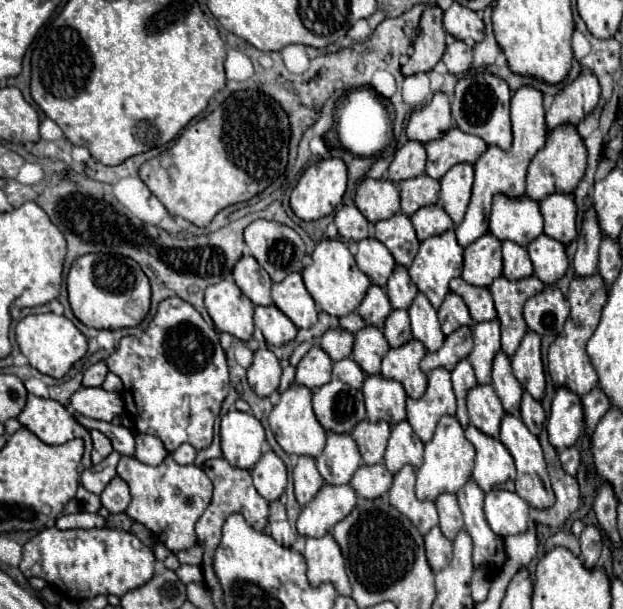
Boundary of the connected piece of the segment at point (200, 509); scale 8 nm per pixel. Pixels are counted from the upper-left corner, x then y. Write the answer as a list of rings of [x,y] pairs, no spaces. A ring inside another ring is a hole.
[[[123,456],[119,460],[117,474],[131,488],[133,500],[127,508],[127,516],[131,520],[147,526],[153,536],[163,542],[171,552],[193,548],[197,544],[195,522],[209,506],[213,492],[213,484],[201,468],[197,468],[195,464],[181,466],[171,456],[167,456],[159,466],[147,466],[137,462],[133,456]]]

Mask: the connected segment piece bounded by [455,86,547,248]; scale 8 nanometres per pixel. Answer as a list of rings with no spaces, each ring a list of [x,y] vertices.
[[[523,86],[513,92],[511,100],[511,122],[513,122],[513,146],[509,152],[489,146],[487,152],[475,162],[475,182],[471,202],[467,206],[465,220],[455,228],[455,236],[459,246],[469,246],[483,234],[487,234],[487,222],[491,214],[491,200],[495,194],[505,194],[507,198],[521,198],[525,194],[525,178],[527,166],[531,158],[545,146],[547,128],[545,128],[545,108],[543,94],[531,86]]]

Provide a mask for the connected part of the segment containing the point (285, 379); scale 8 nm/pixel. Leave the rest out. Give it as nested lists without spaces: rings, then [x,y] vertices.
[[[285,366],[283,368],[283,374],[281,374],[281,384],[279,384],[279,394],[283,394],[291,384],[293,384],[293,380],[295,380],[295,366]]]

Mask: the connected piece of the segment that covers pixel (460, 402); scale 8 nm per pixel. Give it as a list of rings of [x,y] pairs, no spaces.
[[[461,360],[455,370],[451,372],[451,380],[453,380],[453,392],[457,396],[457,420],[463,428],[469,426],[469,416],[467,416],[467,406],[465,406],[465,398],[467,398],[467,392],[471,388],[477,386],[477,380],[475,380],[475,372],[473,372],[473,366],[469,364],[469,360]]]

